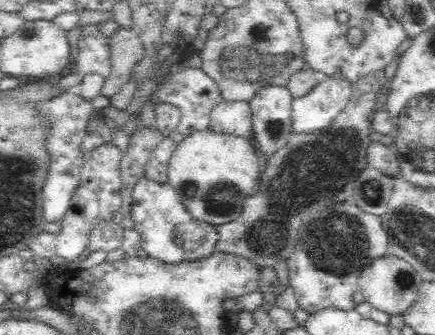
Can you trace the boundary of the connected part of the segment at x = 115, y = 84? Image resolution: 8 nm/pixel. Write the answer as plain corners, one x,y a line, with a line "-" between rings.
119,28
109,43
111,72
106,76
100,92
107,97
119,94
119,90
130,79
135,64
139,64
145,54
142,40
134,29

